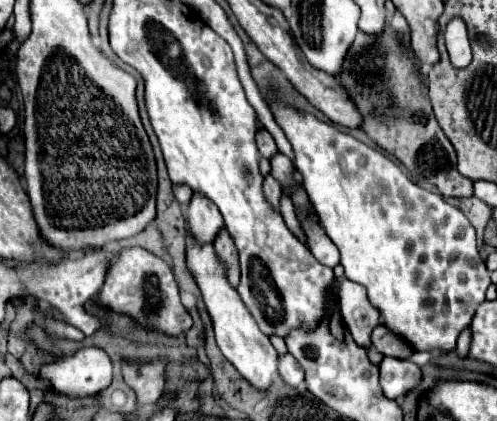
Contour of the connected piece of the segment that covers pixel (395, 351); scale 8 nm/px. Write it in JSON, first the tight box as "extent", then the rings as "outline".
{"extent":[372,325,412,359],"outline":[[[378,325],[372,331],[372,347],[386,357],[408,359],[412,355],[412,349],[400,337],[394,337],[384,325]]]}

